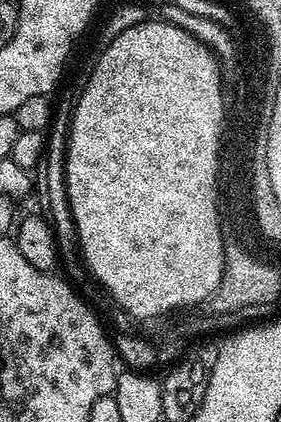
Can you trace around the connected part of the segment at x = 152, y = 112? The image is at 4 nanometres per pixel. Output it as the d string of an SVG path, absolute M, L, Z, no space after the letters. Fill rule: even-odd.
M148 18L142 20L137 26L132 26L130 30L124 30L123 33L117 34L117 38L113 38L113 42L103 44L101 50L103 53L99 56L99 61L95 64L95 69L91 72L91 77L87 80L87 85L83 88L83 93L79 96L75 108L70 113L69 139L66 143L66 184L68 202L71 206L72 217L75 219L76 230L78 232L78 247L81 249L81 256L87 259L86 267L89 269L90 275L95 275L101 283L107 287L107 292L128 312L131 316L136 316L139 320L151 320L154 316L167 316L170 312L174 314L182 313L181 305L184 302L201 302L205 303L210 299L211 291L217 289L215 284L215 248L211 244L207 244L205 240L199 238L199 232L203 228L205 222L215 218L215 208L207 204L209 198L215 198L215 164L213 164L213 124L215 124L215 80L217 86L225 86L224 77L221 75L219 61L215 59L214 54L193 34L189 34L185 30L181 30L181 26L173 26L169 22L158 18Z

